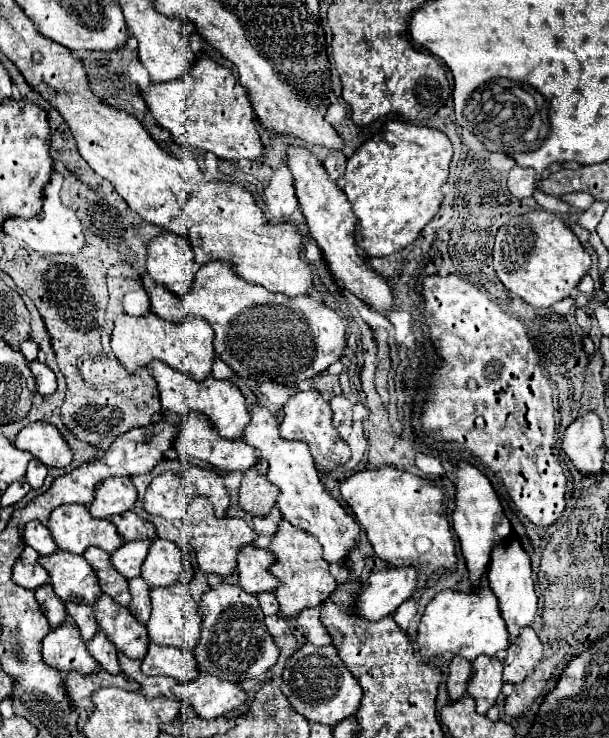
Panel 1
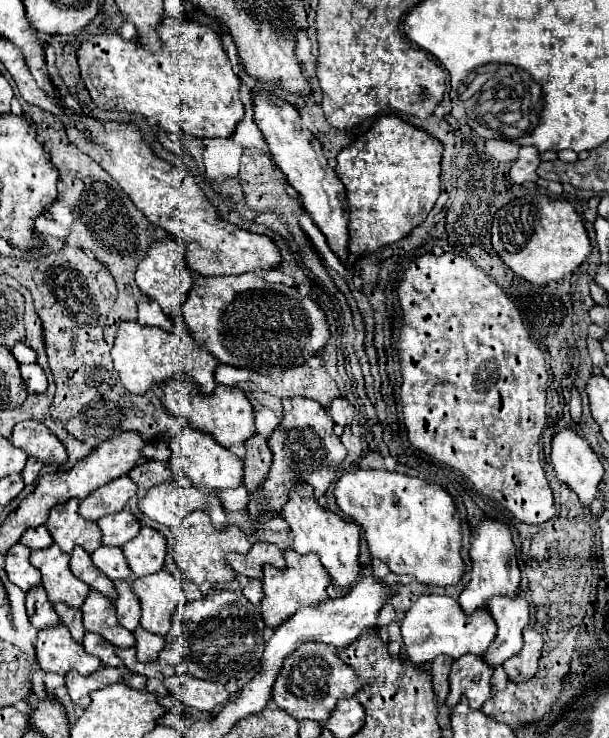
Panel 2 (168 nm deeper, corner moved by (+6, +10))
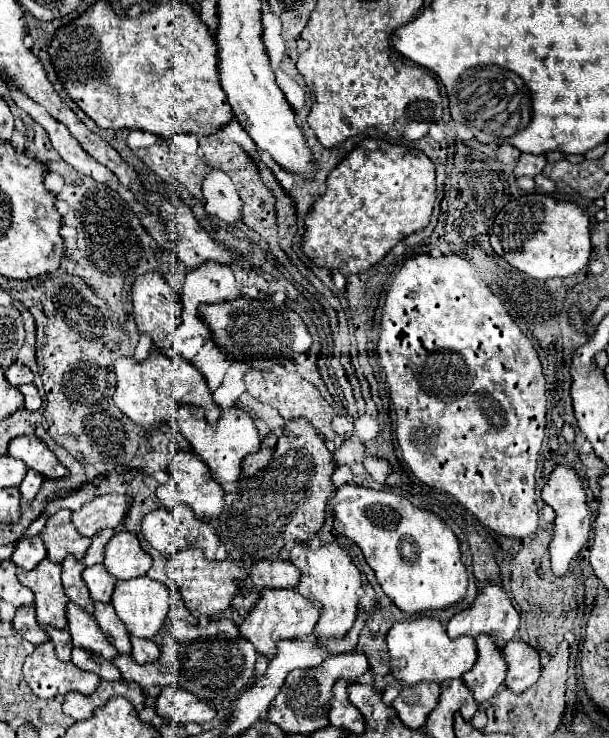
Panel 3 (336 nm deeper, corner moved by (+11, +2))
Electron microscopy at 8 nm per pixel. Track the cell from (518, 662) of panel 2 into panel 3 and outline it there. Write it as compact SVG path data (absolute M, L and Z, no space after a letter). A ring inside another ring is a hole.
M515 638L505 646L505 660L509 664L505 686L509 690L521 694L537 682L541 664L539 664L539 652L531 644Z

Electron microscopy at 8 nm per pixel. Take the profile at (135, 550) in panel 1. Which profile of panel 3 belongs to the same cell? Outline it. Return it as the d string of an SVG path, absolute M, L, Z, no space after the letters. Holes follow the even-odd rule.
M103 564L89 566L83 570L83 580L91 592L91 598L95 602L109 602L117 584L117 578L113 578Z

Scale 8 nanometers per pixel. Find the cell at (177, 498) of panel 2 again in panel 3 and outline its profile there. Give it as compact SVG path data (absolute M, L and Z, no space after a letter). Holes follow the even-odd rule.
M159 506L157 510L153 510L153 514L147 514L141 522L141 532L145 536L145 540L159 550L165 556L173 556L177 554L181 548L185 546L197 546L205 550L207 558L215 558L219 540L217 540L217 530L215 524L211 522L197 522L197 516L193 514L193 510L189 510L189 506L173 506L173 510L165 510L163 506Z

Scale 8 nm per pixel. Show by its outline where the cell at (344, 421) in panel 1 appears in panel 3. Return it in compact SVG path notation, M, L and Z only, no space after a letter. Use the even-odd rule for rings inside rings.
M337 414L333 418L333 430L341 436L341 438L349 438L353 434L353 418L347 414Z

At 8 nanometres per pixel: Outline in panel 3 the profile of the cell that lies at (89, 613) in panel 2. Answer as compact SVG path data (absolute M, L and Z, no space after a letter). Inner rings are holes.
M73 602L67 606L67 620L69 620L69 632L73 638L73 646L77 648L85 648L89 652L95 652L99 656L103 656L105 660L113 660L117 654L117 650L113 650L111 642L105 638L105 634L101 634L101 630L97 630L97 622L93 622L91 614L85 614L85 610L81 610L81 606L73 606Z

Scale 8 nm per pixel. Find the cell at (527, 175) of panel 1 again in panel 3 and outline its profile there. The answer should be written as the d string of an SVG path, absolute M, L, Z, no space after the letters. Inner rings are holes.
M521 154L513 174L515 174L515 178L521 178L521 176L529 176L529 178L535 178L537 174L541 174L541 170L543 170L543 166L545 166L545 164L547 164L545 156Z

